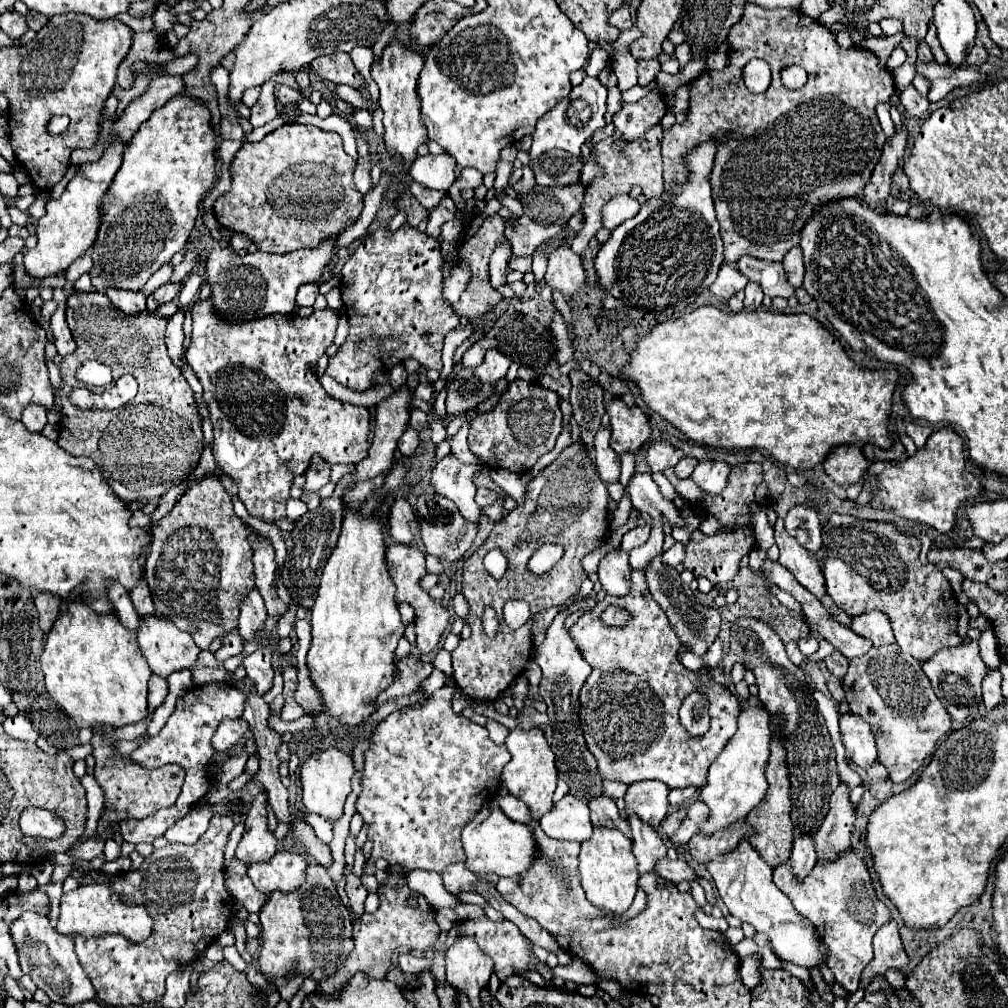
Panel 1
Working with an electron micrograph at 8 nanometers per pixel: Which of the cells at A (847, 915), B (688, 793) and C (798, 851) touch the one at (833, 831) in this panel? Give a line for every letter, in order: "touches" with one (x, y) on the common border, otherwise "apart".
A: touches (836, 856)
B: apart
C: touches (815, 846)

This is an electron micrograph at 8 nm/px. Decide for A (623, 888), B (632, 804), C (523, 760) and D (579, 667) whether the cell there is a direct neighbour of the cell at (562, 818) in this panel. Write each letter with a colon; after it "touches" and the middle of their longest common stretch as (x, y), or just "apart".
A: touches (590, 835)
B: apart
C: touches (545, 813)
D: touches (578, 796)

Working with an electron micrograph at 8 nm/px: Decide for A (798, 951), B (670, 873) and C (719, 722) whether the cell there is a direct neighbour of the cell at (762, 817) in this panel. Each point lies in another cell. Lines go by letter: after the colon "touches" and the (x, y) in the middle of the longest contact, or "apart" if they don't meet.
A: touches (759, 854)
B: apart
C: apart

